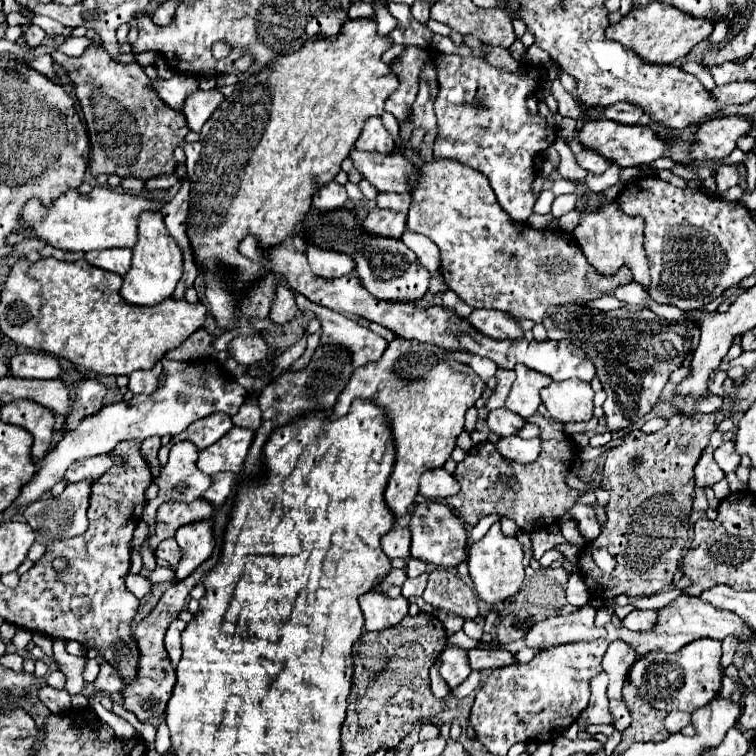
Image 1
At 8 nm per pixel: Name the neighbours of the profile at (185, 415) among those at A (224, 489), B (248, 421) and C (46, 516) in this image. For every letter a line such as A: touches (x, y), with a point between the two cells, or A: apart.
A: apart
B: touches (239, 407)
C: touches (36, 499)

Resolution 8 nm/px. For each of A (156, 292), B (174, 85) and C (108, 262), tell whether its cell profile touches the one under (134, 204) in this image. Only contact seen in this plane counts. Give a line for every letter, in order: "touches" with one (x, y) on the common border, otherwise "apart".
A: touches (137, 223)
B: apart
C: touches (108, 248)

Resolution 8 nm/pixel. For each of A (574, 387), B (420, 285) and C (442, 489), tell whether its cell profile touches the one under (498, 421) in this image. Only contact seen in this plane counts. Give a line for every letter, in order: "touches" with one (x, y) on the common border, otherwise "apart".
A: apart
B: apart
C: apart

